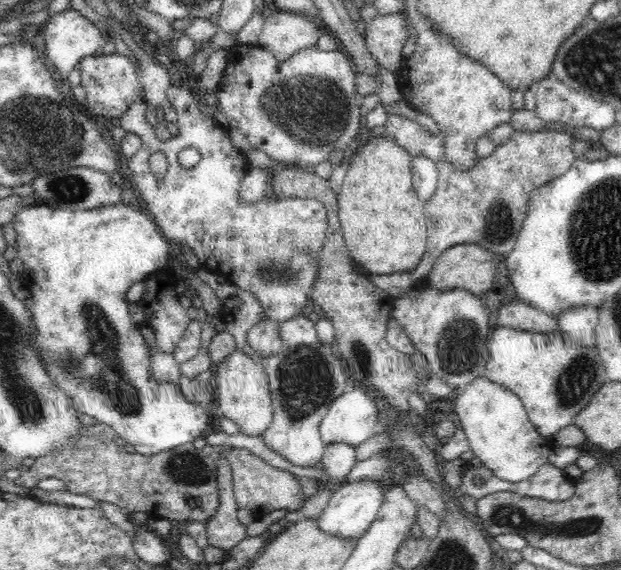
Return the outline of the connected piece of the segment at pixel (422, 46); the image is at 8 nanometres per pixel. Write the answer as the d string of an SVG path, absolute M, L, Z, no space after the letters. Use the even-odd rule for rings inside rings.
M420 27L414 51L404 58L397 82L404 102L419 112L429 114L443 134L444 159L459 173L473 171L479 164L476 142L499 124L509 122L515 112L511 89L491 70L459 53L446 36Z

